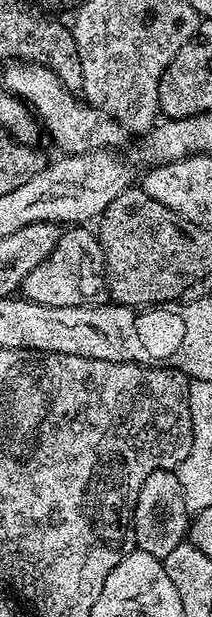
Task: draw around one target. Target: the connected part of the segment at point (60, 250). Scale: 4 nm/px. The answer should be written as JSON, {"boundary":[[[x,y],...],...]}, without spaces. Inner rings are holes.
{"boundary":[[[73,225],[62,230],[59,245],[47,261],[35,265],[31,273],[21,282],[20,294],[25,294],[33,305],[55,305],[56,307],[88,307],[96,304],[100,295],[107,291],[105,281],[105,254],[101,248],[100,238],[89,232],[85,225]]]}

